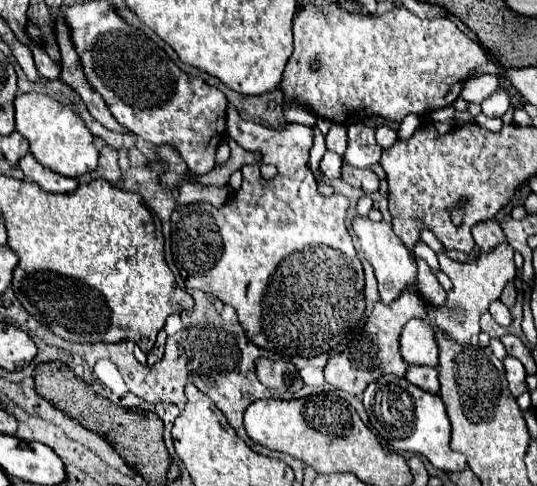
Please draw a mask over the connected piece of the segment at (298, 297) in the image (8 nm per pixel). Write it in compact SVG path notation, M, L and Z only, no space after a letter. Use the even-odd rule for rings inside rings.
M228 105L228 111L226 111L226 125L228 125L228 135L244 149L248 151L258 151L266 163L274 165L278 169L276 177L272 177L270 181L262 179L260 177L260 171L256 165L244 165L242 167L242 187L238 189L238 193L234 193L234 197L224 203L220 209L206 209L208 211L208 217L212 219L208 227L198 227L198 225L192 225L192 227L184 227L180 225L180 219L186 215L194 215L194 213L202 213L198 211L194 205L184 205L180 211L174 211L174 235L172 235L172 255L174 255L174 263L184 279L184 285L190 289L202 289L210 295L214 295L216 299L220 299L222 303L226 305L232 305L238 313L238 321L242 325L242 329L246 331L248 339L252 339L252 343L256 343L258 347L266 349L266 351L272 351L272 353L278 353L286 359L290 357L316 357L316 355L322 355L322 353L328 353L330 349L338 347L340 343L344 343L348 339L348 335L358 327L362 315L364 315L364 309L366 309L366 303L364 303L364 271L362 271L362 263L360 259L356 257L356 249L354 249L354 243L352 243L352 237L346 229L346 213L348 213L348 207L350 207L350 201L342 195L332 195L332 197L324 197L318 193L318 183L308 167L308 157L310 157L310 149L312 149L312 143L314 143L314 131L310 127L304 127L304 125L296 125L296 123L288 123L284 125L282 129L268 129L268 127L262 127L258 123L250 123L250 121L242 121L238 117L238 111L234 105ZM214 225L218 227L218 233L222 237L222 253L214 265Z

